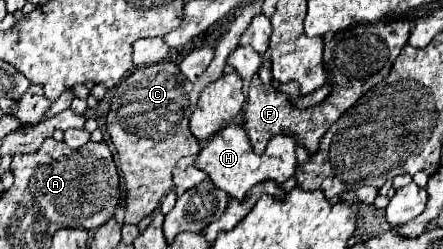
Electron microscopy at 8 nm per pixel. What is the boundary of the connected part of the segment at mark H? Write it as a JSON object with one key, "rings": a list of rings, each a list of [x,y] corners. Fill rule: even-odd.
{"rings":[[[228,123],[220,133],[216,133],[216,137],[212,137],[204,147],[202,151],[198,153],[196,157],[196,165],[198,169],[202,169],[210,179],[212,183],[226,191],[230,197],[236,197],[236,199],[244,199],[244,195],[260,181],[276,181],[278,185],[284,183],[286,179],[290,179],[294,173],[296,173],[296,157],[294,157],[294,147],[296,147],[296,141],[292,137],[286,137],[286,135],[276,135],[272,137],[272,141],[268,143],[266,147],[266,153],[264,155],[256,155],[252,151],[252,145],[250,145],[250,139],[244,131],[244,127],[236,125],[236,123]]]}

